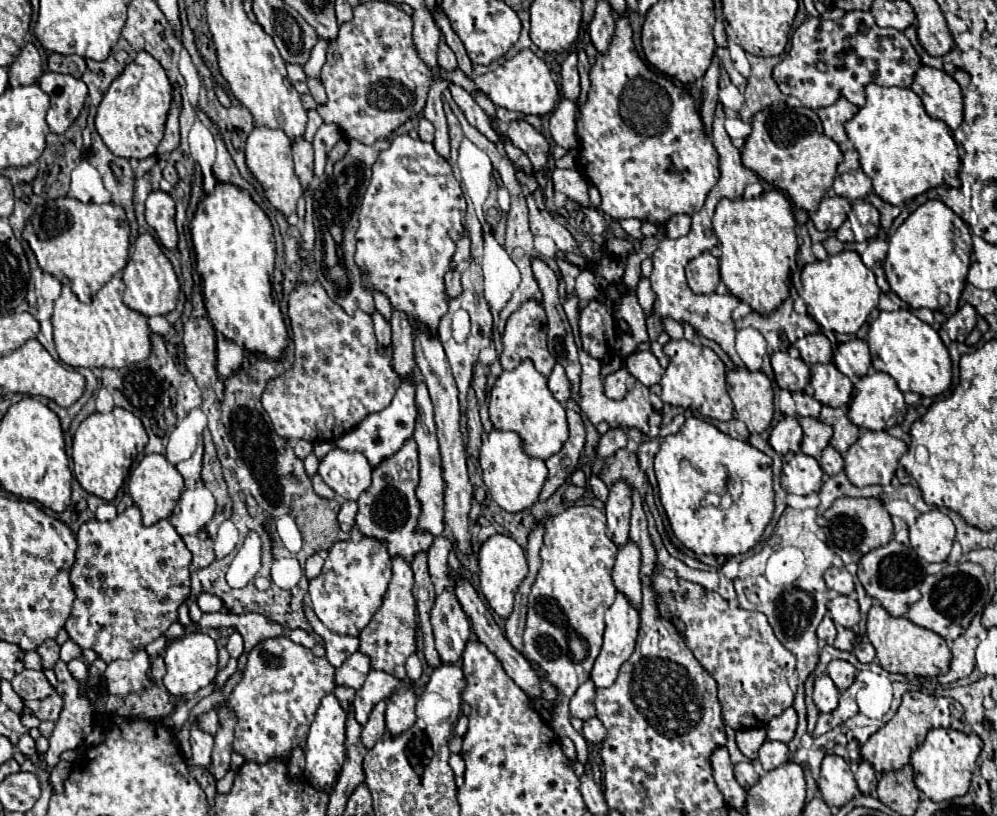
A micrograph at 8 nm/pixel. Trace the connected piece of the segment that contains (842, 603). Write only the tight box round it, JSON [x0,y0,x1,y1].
[828,595,860,627]

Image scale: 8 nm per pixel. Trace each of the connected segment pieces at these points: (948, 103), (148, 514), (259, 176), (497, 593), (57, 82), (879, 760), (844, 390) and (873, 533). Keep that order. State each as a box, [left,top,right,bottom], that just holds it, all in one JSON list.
[[910,65,962,131],[128,453,182,527],[246,127,302,215],[478,535,528,619],[38,71,88,133],[860,693,960,773],[810,363,854,407],[824,497,892,563]]

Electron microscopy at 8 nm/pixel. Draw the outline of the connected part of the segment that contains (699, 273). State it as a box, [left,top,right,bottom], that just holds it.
[686,253,720,293]

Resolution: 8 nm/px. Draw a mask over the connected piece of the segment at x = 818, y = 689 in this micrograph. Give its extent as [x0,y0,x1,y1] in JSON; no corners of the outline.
[814,675,840,713]

